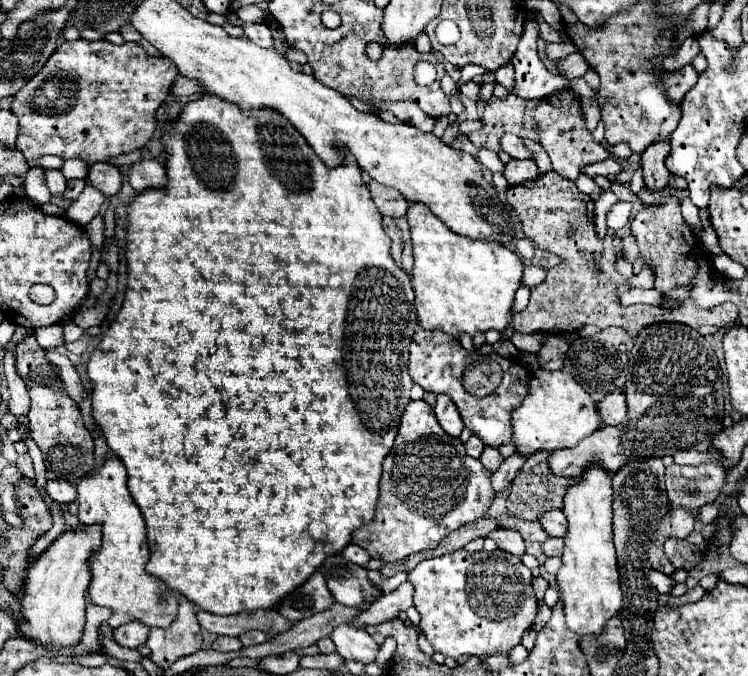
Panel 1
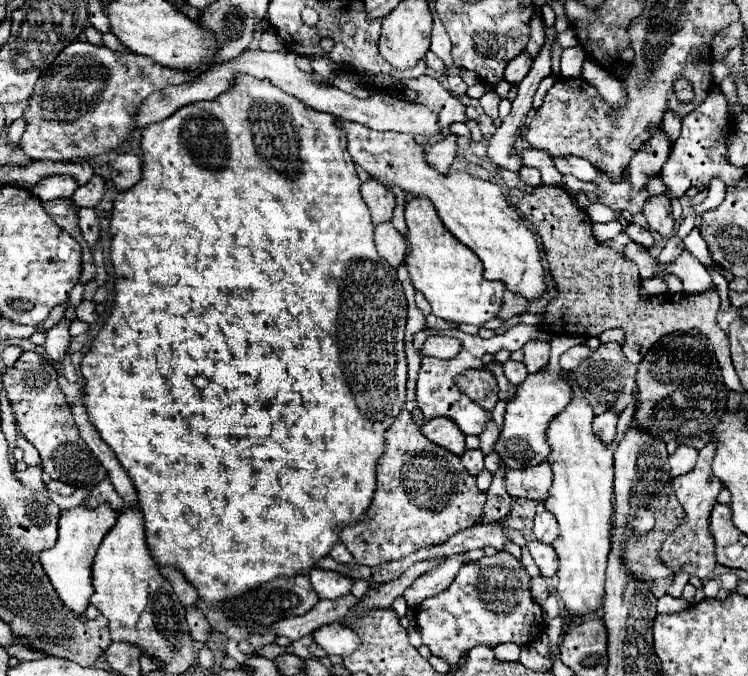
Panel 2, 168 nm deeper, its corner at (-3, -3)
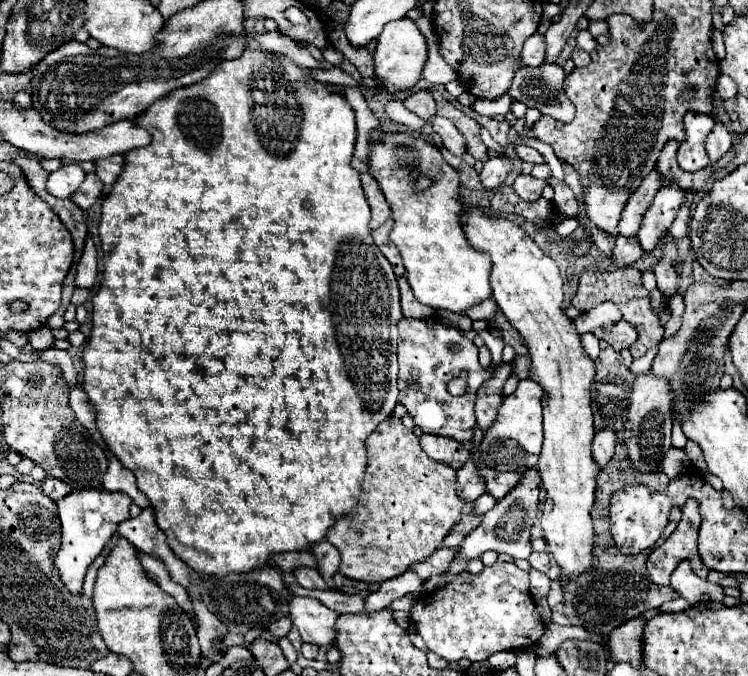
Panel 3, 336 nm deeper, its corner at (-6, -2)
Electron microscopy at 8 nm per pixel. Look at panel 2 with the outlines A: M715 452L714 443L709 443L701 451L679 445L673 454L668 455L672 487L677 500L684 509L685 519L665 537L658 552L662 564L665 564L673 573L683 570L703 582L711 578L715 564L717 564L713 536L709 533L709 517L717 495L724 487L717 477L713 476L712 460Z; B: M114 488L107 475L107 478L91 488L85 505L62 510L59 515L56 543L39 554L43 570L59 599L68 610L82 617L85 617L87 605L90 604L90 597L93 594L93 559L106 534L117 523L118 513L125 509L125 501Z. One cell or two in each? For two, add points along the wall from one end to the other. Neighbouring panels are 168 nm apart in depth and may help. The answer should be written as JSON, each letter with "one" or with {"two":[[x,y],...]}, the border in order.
{"A":{"two":[[698,451],[692,470],[672,478]]},"B":{"two":[[85,505],[95,507],[99,503],[104,502],[119,512]]}}

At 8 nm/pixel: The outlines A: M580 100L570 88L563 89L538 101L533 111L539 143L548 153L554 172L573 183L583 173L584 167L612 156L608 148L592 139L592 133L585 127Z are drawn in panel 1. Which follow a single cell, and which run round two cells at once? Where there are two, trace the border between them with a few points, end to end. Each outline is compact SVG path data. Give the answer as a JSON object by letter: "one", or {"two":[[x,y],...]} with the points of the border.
{"A":"one"}

